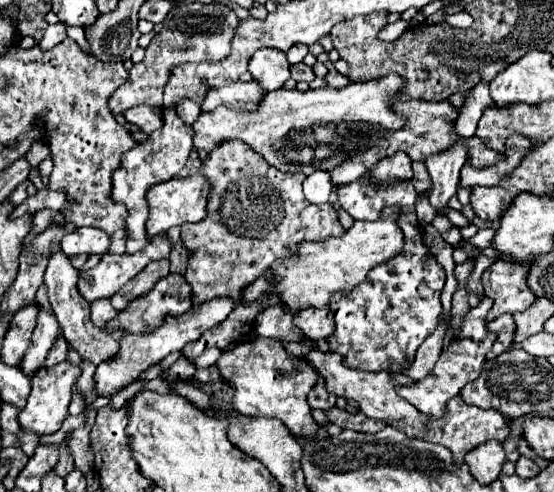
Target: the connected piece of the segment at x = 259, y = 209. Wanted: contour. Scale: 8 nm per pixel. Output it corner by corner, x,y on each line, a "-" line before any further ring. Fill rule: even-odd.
238,139
210,151
200,173
212,185
206,219
182,225
182,243
190,253
184,279
194,291
194,301
208,301
216,295
238,299
242,287
254,283
276,259
290,257
302,239
328,239
344,233
330,203
314,205
304,197
304,173
282,173
270,167
262,155

